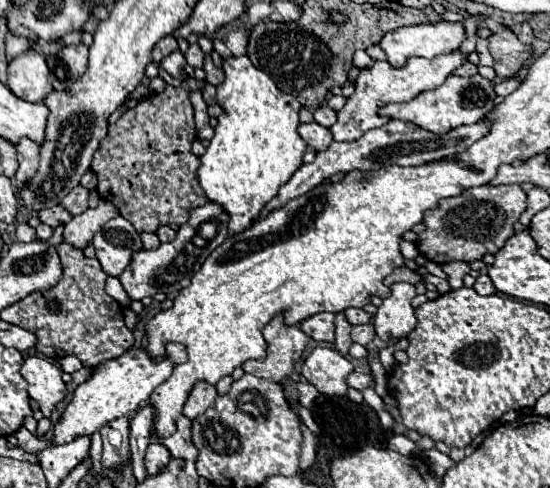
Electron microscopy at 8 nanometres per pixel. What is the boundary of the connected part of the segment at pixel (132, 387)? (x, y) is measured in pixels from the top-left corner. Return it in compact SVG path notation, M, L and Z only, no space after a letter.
M166 343L164 345L164 357L158 359L158 361L154 359L154 355L146 347L130 347L130 349L126 349L120 357L108 359L108 361L96 365L92 375L82 385L76 387L74 399L70 401L70 405L66 407L62 419L54 427L54 441L52 443L46 443L42 439L34 437L32 433L26 431L26 427L22 427L16 433L20 447L24 451L38 453L44 447L72 441L78 435L92 435L104 423L108 423L108 421L112 421L116 417L134 413L138 409L138 405L142 401L148 401L152 391L172 375L174 367L180 365L180 363L186 363L186 361L188 361L188 353L186 353L186 347L182 343Z

